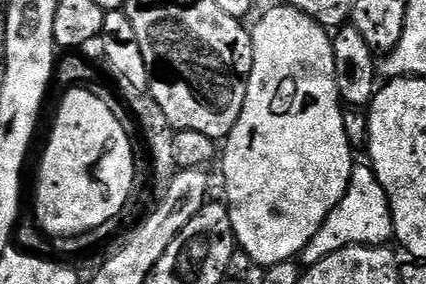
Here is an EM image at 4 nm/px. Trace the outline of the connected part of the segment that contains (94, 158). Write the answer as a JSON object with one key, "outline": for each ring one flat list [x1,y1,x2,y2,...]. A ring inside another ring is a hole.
{"outline":[[68,88,66,92,51,129,51,138,47,141,47,150,43,153,43,162,39,165,39,182,35,185,35,217,40,227,52,233,55,239,76,237,78,233,101,227,101,223,109,223,109,219,128,208,127,200,135,185,135,149,118,115,100,95,89,95,89,91,82,88]]}

